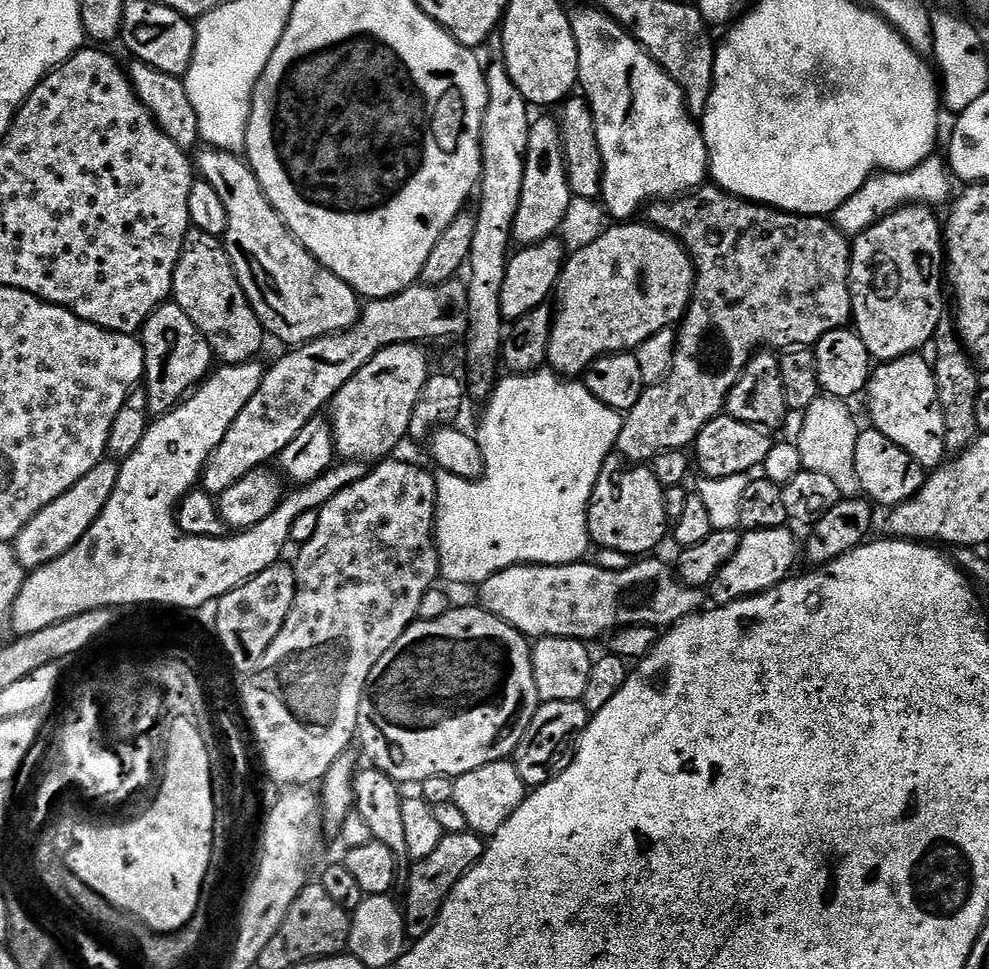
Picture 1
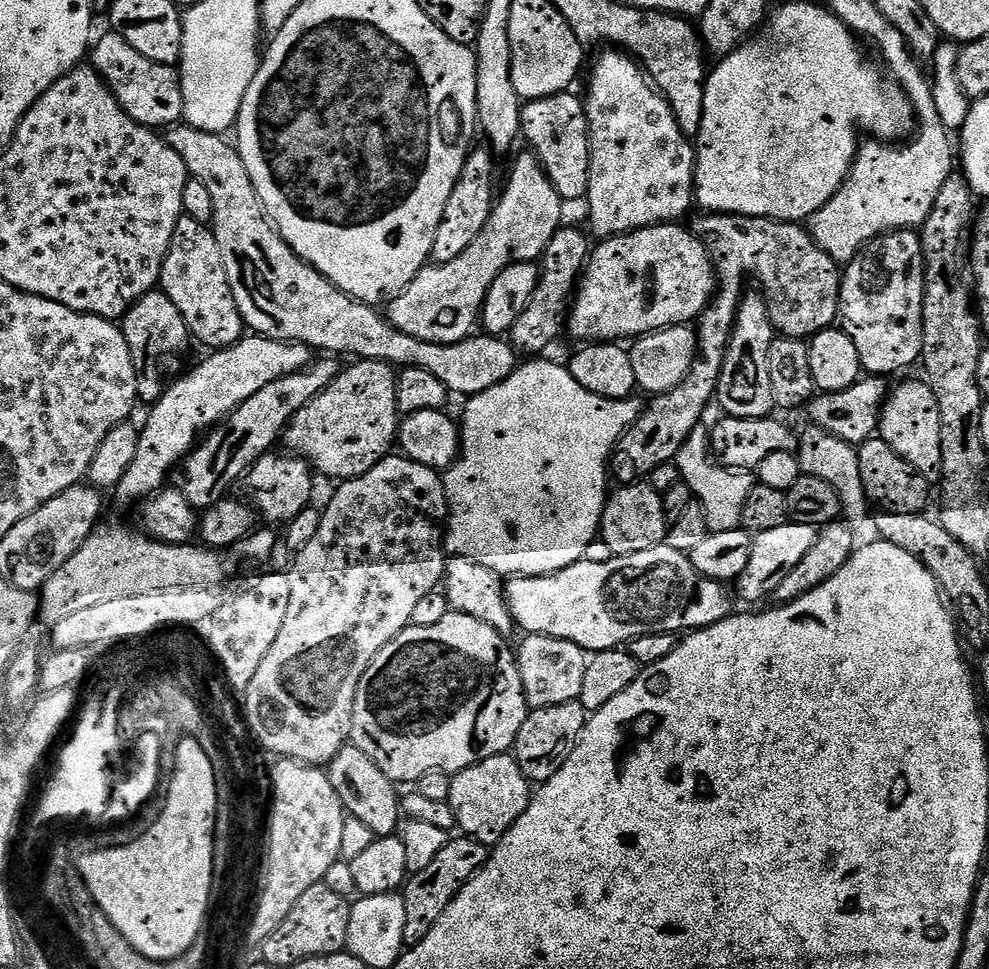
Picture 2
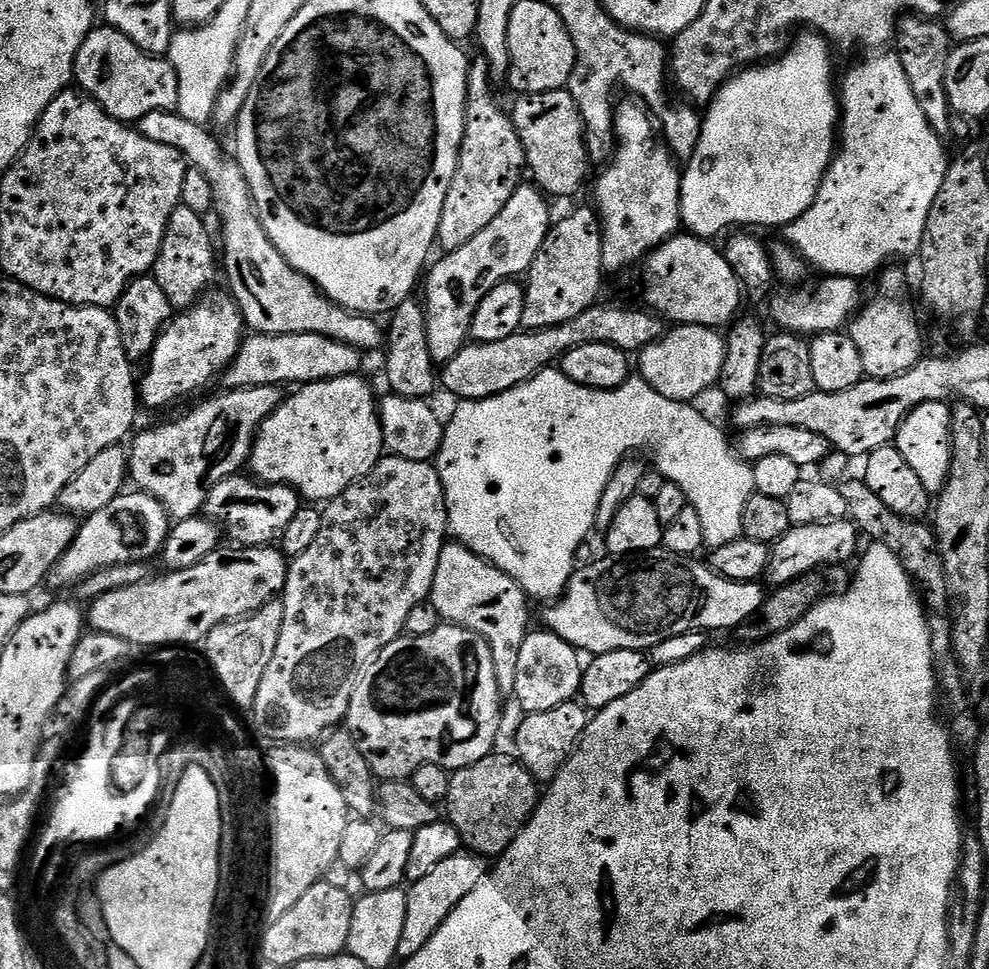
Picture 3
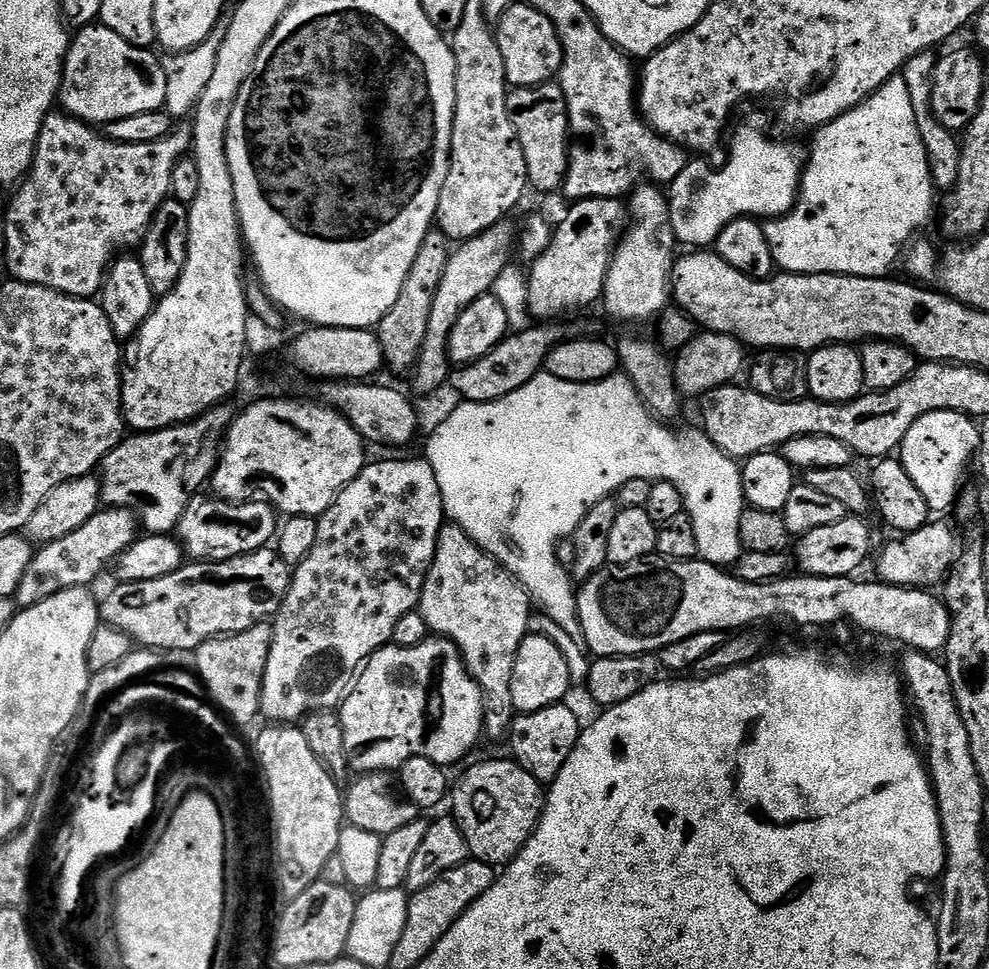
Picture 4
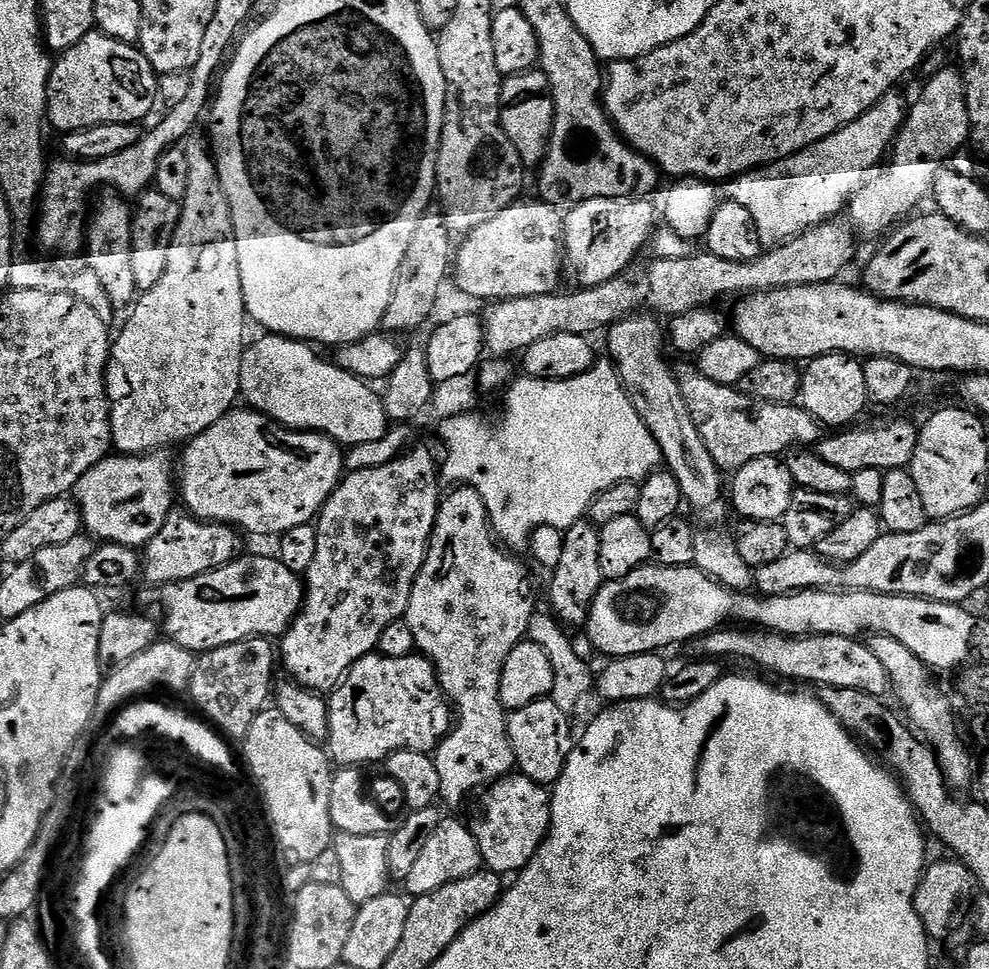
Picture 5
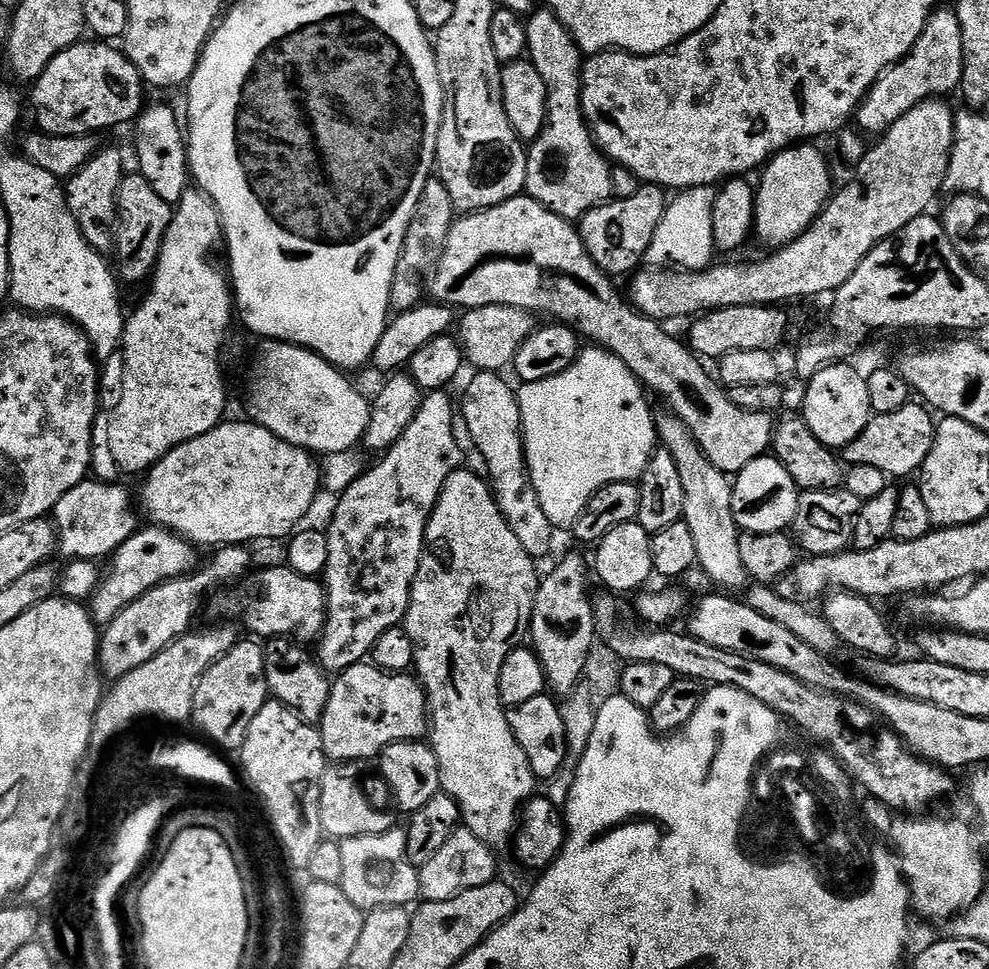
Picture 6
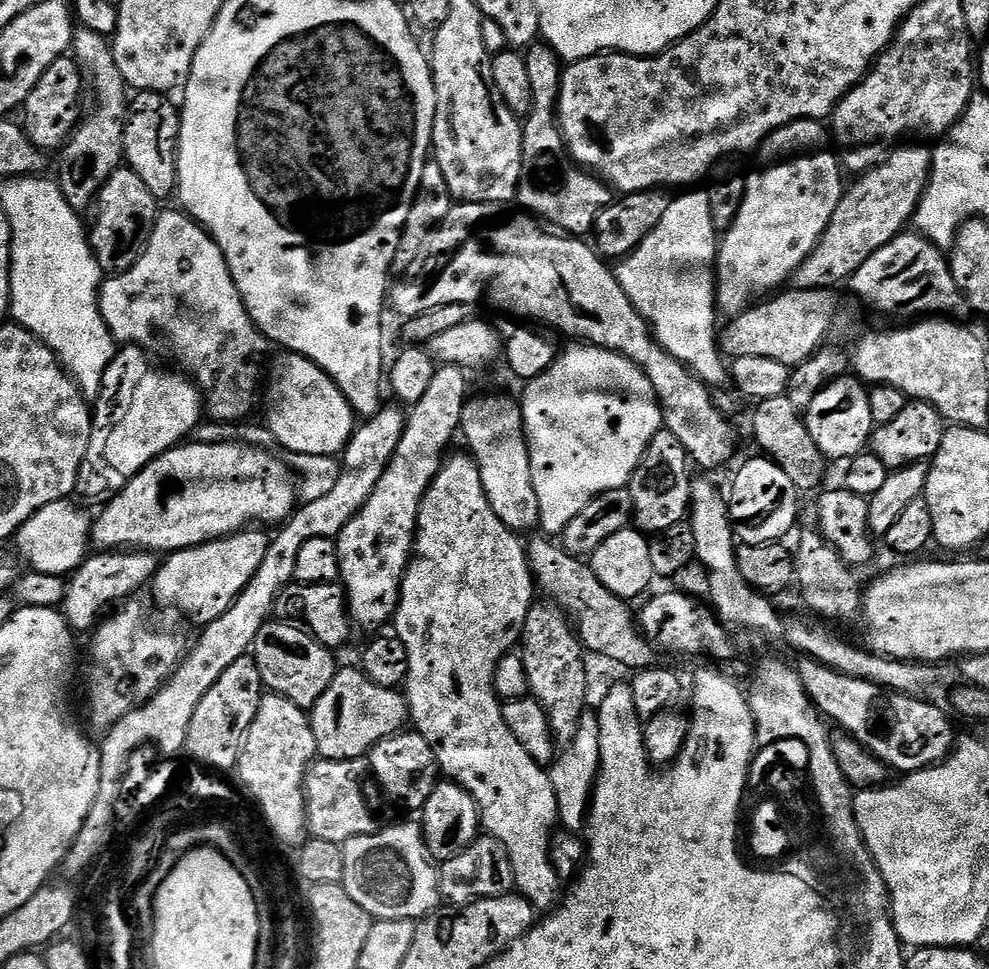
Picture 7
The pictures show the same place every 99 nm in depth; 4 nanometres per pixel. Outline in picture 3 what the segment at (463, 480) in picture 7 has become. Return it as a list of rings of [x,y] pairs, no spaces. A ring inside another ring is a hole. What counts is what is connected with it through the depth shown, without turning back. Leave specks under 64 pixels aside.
[[[448,542],[438,558],[438,570],[434,570],[430,602],[441,621],[469,628],[487,642],[488,649],[492,651],[500,691],[504,694],[511,693],[514,678],[518,675],[518,654],[530,631],[530,600],[520,583],[495,568],[488,560],[474,554],[471,548],[465,548],[459,542]]]

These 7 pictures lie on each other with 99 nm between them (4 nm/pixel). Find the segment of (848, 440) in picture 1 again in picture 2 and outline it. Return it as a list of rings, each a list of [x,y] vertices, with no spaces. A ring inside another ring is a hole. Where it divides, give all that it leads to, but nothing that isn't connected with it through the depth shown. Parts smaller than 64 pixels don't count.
[[[812,424],[808,426],[804,434],[801,433],[796,453],[803,475],[820,478],[834,487],[835,493],[839,496],[842,518],[845,524],[850,526],[854,552],[864,550],[880,540],[875,519],[872,517],[872,513],[870,514],[870,510],[872,511],[870,501],[862,486],[857,447],[829,434],[824,428]]]

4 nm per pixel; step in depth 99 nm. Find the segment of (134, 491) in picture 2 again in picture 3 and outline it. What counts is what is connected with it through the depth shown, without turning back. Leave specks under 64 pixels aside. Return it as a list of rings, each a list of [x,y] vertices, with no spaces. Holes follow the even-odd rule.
[[[252,334],[241,343],[240,353],[232,359],[231,364],[224,369],[222,381],[224,388],[253,388],[254,386],[284,386],[284,383],[291,386],[303,386],[313,384],[319,380],[329,380],[339,376],[354,376],[361,371],[360,359],[362,353],[359,348],[343,344],[337,340],[331,340],[318,334],[286,334],[285,336],[266,336],[263,334]]]

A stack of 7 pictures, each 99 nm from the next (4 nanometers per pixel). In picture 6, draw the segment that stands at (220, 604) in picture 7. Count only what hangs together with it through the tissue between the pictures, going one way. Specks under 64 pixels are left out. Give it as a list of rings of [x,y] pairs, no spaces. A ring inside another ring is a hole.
[[[244,546],[221,547],[217,551],[220,553],[208,565],[205,563],[190,576],[179,576],[177,580],[154,586],[154,590],[142,594],[142,598],[130,602],[130,606],[126,606],[126,610],[122,610],[114,622],[103,625],[98,636],[98,667],[103,679],[108,682],[121,680],[130,674],[130,670],[138,670],[138,666],[150,662],[154,654],[166,650],[166,646],[193,631],[192,619],[202,612],[210,594],[221,586],[232,586],[228,584],[247,574],[252,564],[252,556],[248,551]]]

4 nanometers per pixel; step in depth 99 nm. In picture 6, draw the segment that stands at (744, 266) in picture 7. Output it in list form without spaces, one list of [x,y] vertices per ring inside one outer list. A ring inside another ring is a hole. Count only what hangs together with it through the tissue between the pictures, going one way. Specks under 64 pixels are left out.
[[[801,142],[793,147],[785,148],[783,152],[777,152],[767,164],[764,165],[762,171],[759,173],[760,176],[760,188],[755,189],[756,193],[756,227],[754,229],[755,239],[761,240],[764,244],[772,244],[771,246],[783,246],[794,242],[798,237],[800,237],[807,228],[809,228],[817,218],[820,217],[820,212],[824,209],[825,204],[832,199],[834,195],[834,187],[832,188],[832,172],[828,169],[828,160],[823,156],[822,153],[816,149],[817,145],[812,142]]]

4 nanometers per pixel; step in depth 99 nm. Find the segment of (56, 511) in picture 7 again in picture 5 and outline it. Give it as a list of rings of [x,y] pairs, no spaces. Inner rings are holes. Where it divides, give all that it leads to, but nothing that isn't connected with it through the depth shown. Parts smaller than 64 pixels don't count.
[[[164,450],[152,451],[147,455],[109,454],[90,470],[86,470],[74,489],[74,499],[80,507],[80,517],[84,523],[83,531],[100,542],[143,549],[150,538],[162,530],[166,518],[174,510],[172,495],[177,495],[178,484],[174,479],[174,464],[172,468],[172,460],[168,455]]]

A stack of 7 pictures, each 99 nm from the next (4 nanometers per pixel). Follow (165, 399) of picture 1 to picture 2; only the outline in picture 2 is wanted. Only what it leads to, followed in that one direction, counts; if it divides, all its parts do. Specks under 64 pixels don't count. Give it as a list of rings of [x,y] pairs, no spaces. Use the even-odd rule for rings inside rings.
[[[153,290],[137,300],[122,318],[122,331],[126,338],[126,346],[130,346],[130,354],[136,371],[136,399],[141,405],[151,406],[164,393],[166,380],[164,375],[168,367],[175,362],[176,356],[184,352],[190,341],[190,333],[182,314],[178,314],[178,306],[170,302],[170,298],[159,290]]]

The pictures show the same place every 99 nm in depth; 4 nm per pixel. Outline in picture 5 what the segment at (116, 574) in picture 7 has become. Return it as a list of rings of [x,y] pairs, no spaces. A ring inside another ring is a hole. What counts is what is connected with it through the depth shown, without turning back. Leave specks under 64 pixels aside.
[[[173,510],[162,530],[158,530],[142,549],[143,579],[148,579],[152,586],[163,586],[198,578],[198,574],[212,572],[237,559],[242,552],[240,539],[241,533],[230,524],[210,524],[187,510]]]

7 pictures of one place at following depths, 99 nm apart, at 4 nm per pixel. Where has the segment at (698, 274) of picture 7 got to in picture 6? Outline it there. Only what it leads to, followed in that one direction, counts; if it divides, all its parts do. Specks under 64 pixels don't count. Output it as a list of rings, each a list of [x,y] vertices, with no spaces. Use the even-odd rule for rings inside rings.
[[[686,188],[679,193],[676,201],[669,203],[662,214],[662,222],[658,222],[658,230],[654,230],[654,238],[648,247],[647,259],[656,266],[667,265],[667,260],[677,260],[681,269],[699,272],[713,263],[716,243],[712,233],[712,203],[717,189]]]

